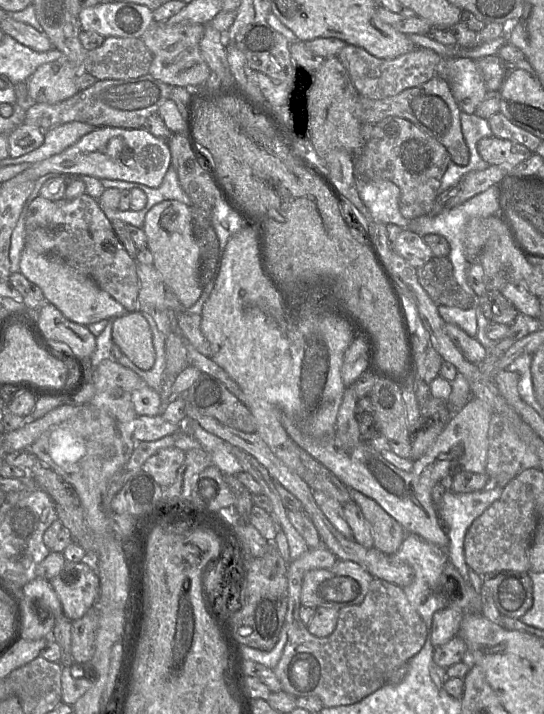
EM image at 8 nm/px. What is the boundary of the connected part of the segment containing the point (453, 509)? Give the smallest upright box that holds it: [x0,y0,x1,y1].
[438,487,504,581]

